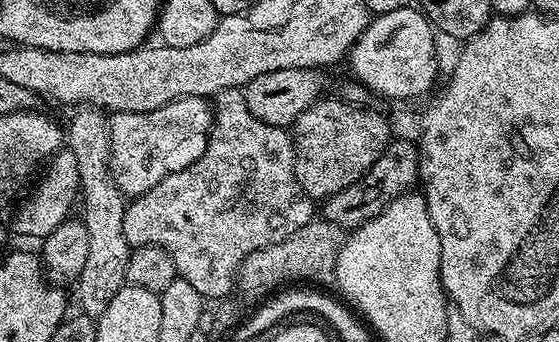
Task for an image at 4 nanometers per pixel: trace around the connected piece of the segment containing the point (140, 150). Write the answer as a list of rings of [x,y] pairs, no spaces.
[[[200,95],[183,97],[163,105],[159,109],[151,109],[147,113],[127,113],[114,111],[108,116],[110,129],[110,173],[114,184],[126,197],[136,197],[155,189],[163,177],[169,172],[187,169],[199,157],[203,157],[203,149],[207,149],[209,134],[213,131],[213,108],[208,98]]]

